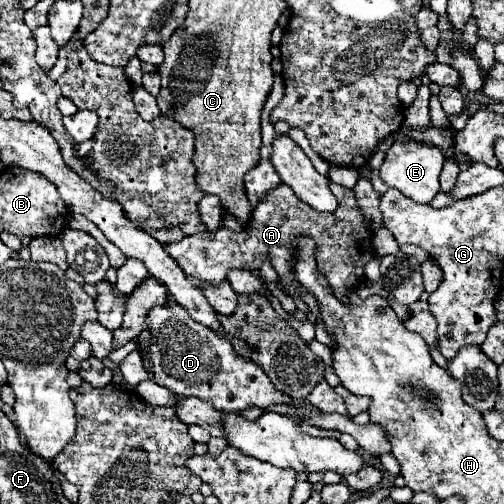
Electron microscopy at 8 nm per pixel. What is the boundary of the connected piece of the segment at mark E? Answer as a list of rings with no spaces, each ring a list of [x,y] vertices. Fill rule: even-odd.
[[[396,140],[386,152],[386,158],[378,174],[384,184],[398,188],[410,200],[416,200],[418,204],[428,204],[440,192],[438,178],[440,178],[442,166],[444,166],[444,154],[436,146],[422,144],[416,140]]]

